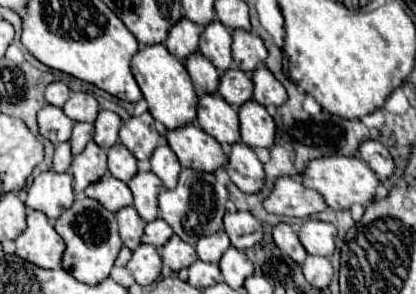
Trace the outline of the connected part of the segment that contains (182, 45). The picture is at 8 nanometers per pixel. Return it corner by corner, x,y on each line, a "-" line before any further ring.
181,18
177,24
171,26
167,40
163,44
165,48
169,48
169,52
173,52
173,56
177,56
183,62
185,56
189,56
189,52
199,50
197,36
201,36
201,26
193,24
187,18

